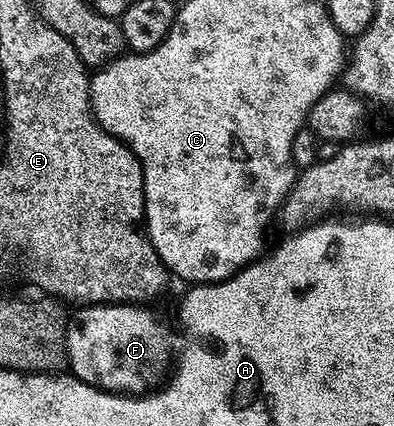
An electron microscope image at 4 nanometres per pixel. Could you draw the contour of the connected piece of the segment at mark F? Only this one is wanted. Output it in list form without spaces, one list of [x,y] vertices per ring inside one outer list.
[[[94,304],[78,307],[77,313],[74,316],[72,313],[68,321],[65,334],[65,345],[69,351],[68,367],[72,375],[102,392],[148,393],[151,386],[156,385],[167,372],[161,328],[149,310],[148,307],[136,304]]]

